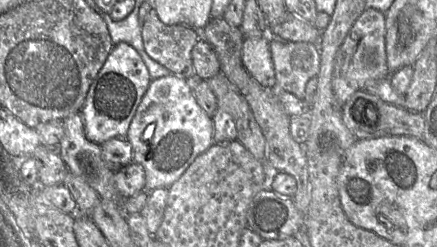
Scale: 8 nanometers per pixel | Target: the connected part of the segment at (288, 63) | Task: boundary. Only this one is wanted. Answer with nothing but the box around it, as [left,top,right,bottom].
[269,37,319,99]

